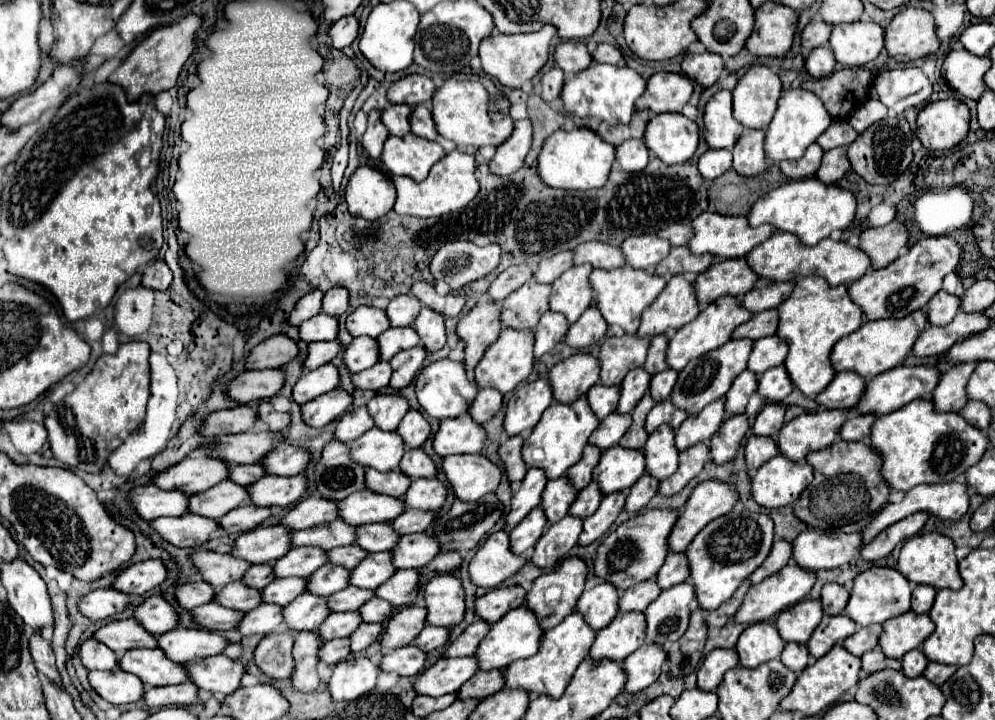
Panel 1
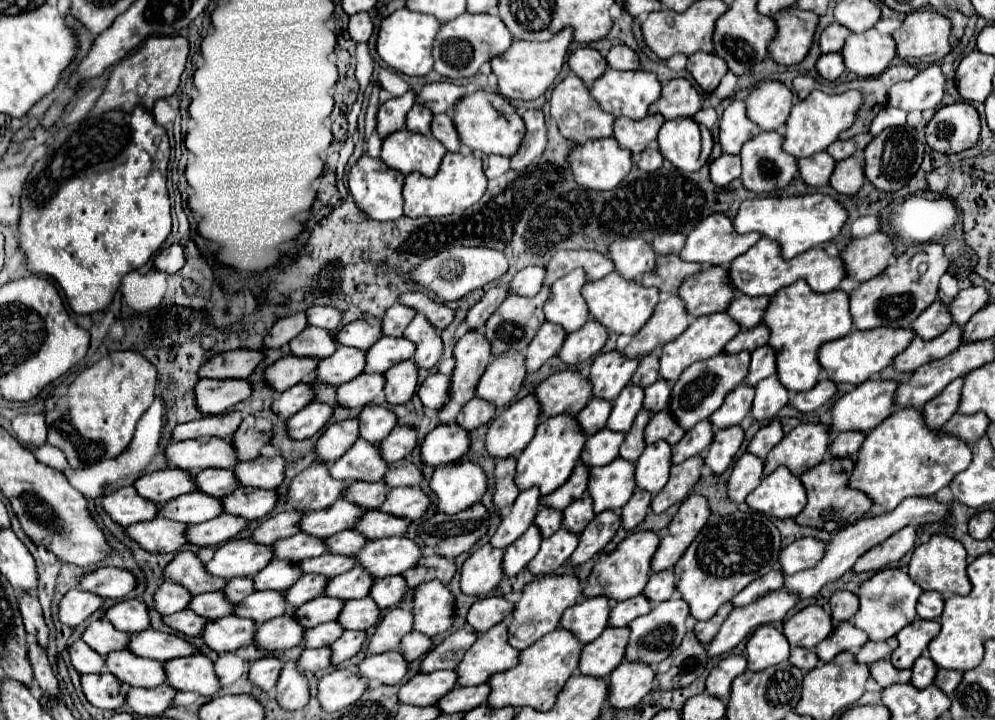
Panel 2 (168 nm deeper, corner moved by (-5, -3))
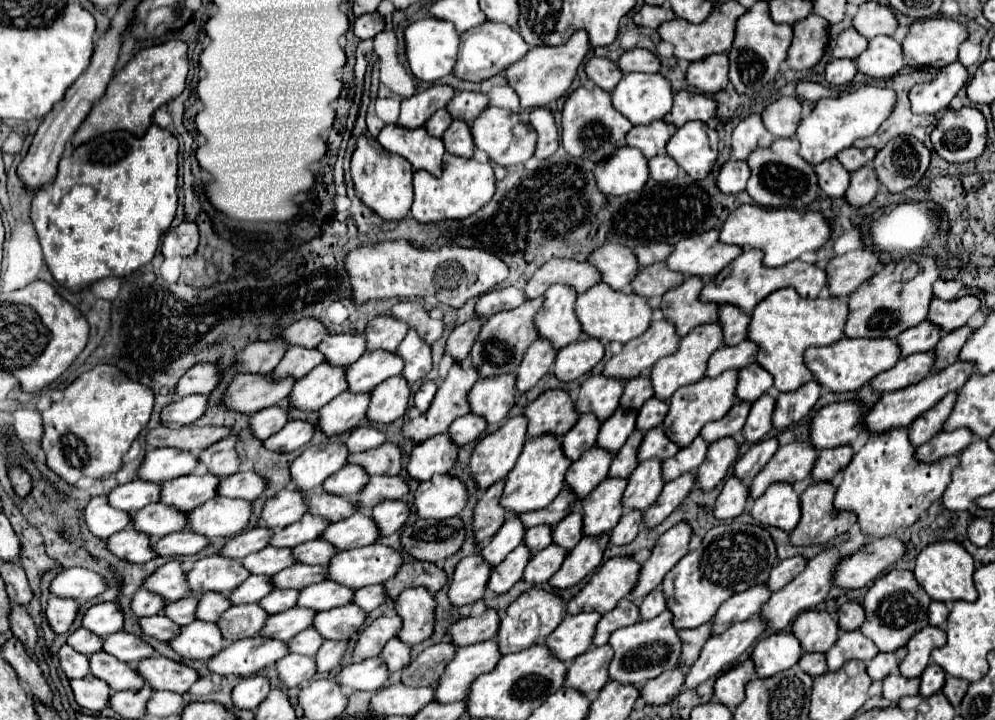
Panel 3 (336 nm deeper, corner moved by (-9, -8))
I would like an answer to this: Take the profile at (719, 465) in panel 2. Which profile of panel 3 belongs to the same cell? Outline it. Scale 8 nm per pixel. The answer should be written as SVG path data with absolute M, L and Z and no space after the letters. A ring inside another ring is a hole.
M721 438L709 444L707 458L695 472L695 482L703 492L713 490L727 474L737 458L737 442L733 438Z

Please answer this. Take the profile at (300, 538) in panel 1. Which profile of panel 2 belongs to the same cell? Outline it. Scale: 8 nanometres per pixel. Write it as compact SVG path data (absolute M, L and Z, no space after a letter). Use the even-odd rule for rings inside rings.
M297 533L293 537L273 543L273 551L277 559L289 559L297 563L309 557L319 557L329 549L325 549L325 539L321 537L305 537L305 533Z

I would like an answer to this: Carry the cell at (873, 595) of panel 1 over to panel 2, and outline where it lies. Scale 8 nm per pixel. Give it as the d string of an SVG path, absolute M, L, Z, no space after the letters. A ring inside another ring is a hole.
M895 567L889 569L881 569L877 571L871 579L867 579L865 583L861 583L859 587L859 611L853 615L853 625L861 631L865 631L869 635L869 639L873 641L885 641L889 637L893 637L897 631L901 631L905 625L909 625L917 613L915 613L915 605L917 599L921 595L921 587L917 583L911 581L911 577Z

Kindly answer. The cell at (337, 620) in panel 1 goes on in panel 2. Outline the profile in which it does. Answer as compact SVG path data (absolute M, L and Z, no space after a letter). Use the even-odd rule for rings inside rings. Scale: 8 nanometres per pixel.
M337 621L307 629L305 631L305 647L327 647L327 645L333 645L333 641L337 641L337 637L341 637L343 631L345 629L341 629L341 625L337 625Z

